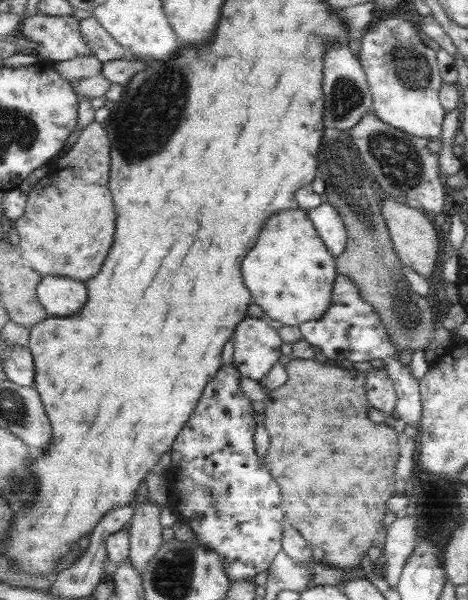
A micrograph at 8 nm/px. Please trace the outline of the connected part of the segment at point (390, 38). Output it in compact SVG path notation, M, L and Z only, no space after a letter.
M393 16L376 17L360 40L357 57L372 99L372 114L409 135L439 138L445 111L438 100L441 81L435 52L419 40L416 26Z

